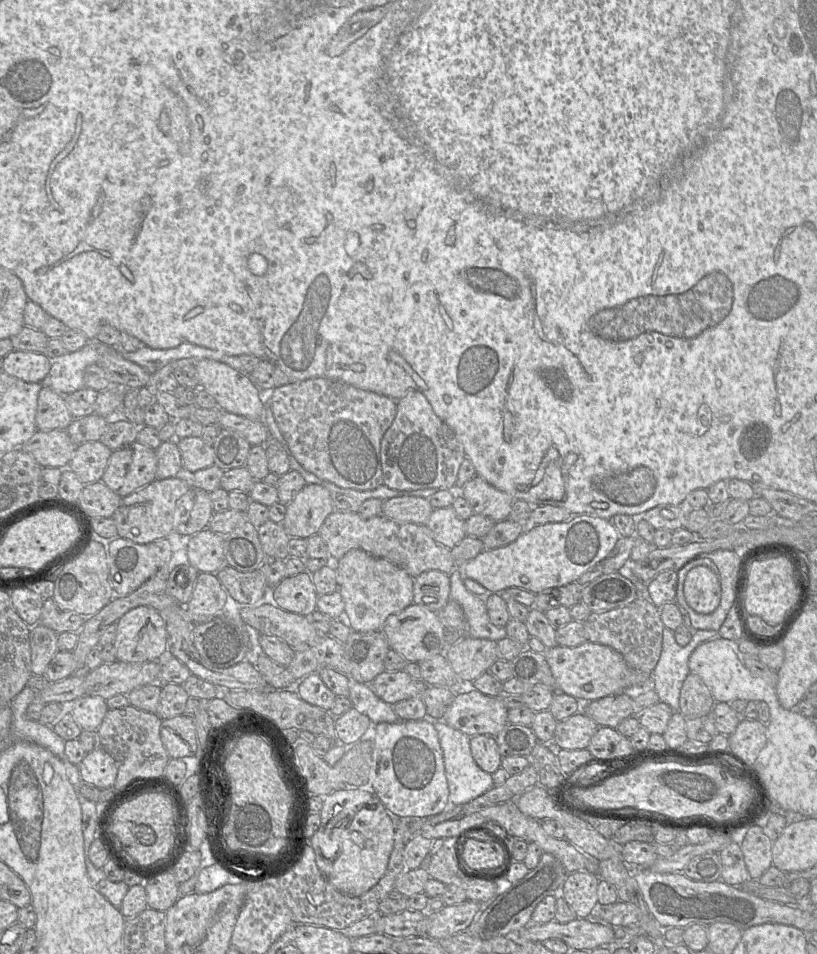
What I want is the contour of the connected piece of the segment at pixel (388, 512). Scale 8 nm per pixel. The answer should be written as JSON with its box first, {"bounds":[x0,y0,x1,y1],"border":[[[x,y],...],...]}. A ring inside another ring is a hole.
{"bounds":[381,496,433,524],"border":[[[400,496],[385,500],[381,514],[399,523],[426,524],[433,510],[426,498]]]}

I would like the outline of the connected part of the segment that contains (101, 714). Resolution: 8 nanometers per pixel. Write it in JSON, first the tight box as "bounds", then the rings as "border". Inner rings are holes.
{"bounds":[67,695,108,731],"border":[[[83,695],[67,705],[75,722],[88,731],[98,729],[108,710],[106,699],[93,695]]]}

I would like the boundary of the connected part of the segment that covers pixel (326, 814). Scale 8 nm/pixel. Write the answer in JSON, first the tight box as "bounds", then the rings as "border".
{"bounds":[309,790,395,896],"border":[[[337,790],[324,797],[321,826],[309,840],[316,864],[340,892],[361,896],[375,886],[387,870],[394,846],[395,819],[381,800],[365,790]]]}

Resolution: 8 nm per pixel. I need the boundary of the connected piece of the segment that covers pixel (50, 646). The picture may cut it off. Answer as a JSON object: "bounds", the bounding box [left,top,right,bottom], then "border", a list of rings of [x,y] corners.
{"bounds":[31,623,58,675],"border":[[[38,623],[31,627],[31,670],[33,675],[43,675],[48,664],[58,652],[58,633]]]}

